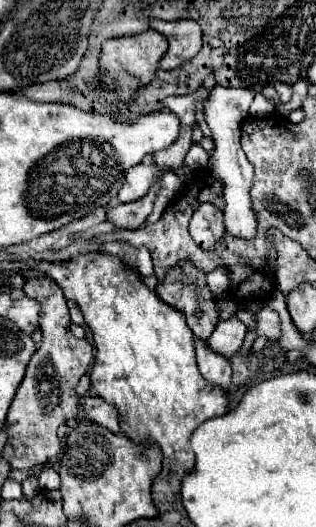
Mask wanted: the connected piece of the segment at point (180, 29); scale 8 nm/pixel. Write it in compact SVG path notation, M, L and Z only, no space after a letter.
M152 20L150 28L162 32L168 40L168 52L160 62L162 70L174 70L182 66L182 62L194 58L202 48L202 30L194 20L178 20L178 22Z

